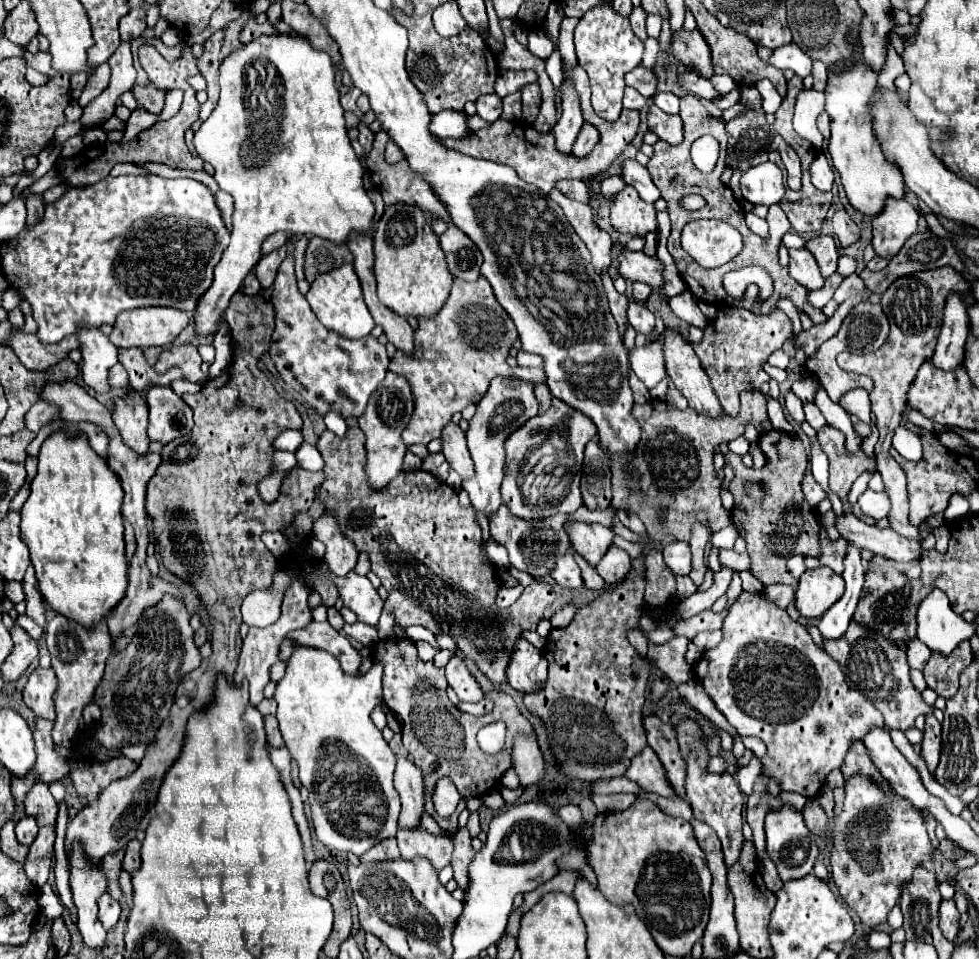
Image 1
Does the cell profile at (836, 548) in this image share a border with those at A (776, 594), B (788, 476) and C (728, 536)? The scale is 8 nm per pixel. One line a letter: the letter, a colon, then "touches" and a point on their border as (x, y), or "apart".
A: apart
B: touches (820, 543)
C: apart

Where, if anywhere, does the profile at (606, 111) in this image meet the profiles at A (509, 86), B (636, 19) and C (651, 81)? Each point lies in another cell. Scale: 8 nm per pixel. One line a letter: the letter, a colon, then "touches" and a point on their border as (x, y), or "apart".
A: apart
B: touches (634, 32)
C: touches (627, 72)

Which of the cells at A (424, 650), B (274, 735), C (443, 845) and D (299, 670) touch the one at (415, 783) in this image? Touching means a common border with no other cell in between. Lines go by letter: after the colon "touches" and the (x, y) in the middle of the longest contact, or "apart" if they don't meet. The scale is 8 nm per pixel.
A: apart
B: apart
C: touches (408, 827)
D: touches (397, 790)

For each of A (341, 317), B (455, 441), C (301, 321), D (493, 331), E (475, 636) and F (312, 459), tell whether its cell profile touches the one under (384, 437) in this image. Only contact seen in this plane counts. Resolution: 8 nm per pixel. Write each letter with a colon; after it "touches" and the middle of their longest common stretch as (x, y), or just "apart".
A: apart
B: apart
C: touches (371, 394)
D: touches (413, 402)
E: touches (365, 463)
F: apart

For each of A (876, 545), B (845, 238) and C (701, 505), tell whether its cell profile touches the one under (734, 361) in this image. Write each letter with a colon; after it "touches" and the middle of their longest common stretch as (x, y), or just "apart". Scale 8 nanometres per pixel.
A: apart
B: apart
C: touches (740, 403)

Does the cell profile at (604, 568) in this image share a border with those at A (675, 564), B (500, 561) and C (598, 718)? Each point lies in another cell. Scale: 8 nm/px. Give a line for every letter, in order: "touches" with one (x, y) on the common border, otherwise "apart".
A: apart
B: apart
C: touches (625, 577)

